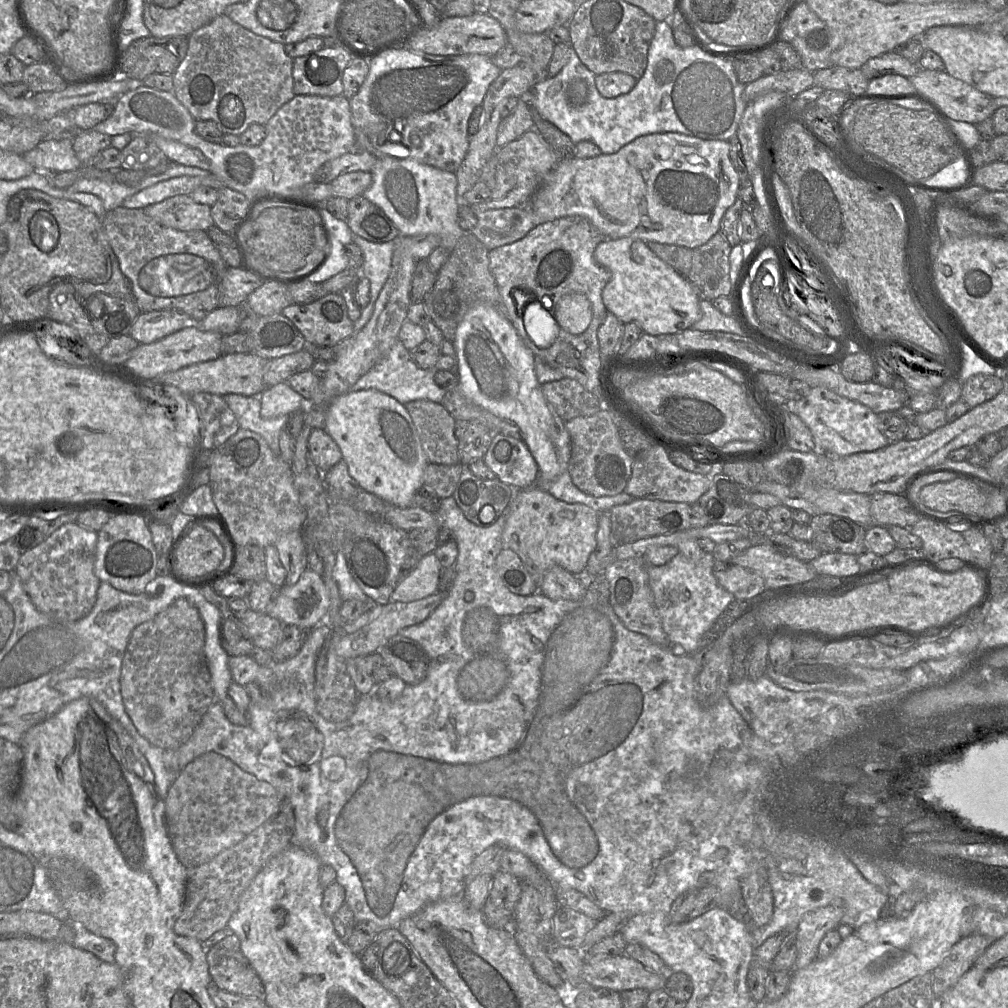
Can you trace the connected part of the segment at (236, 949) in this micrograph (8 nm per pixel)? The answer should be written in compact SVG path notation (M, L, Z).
M229 933L207 953L211 980L229 993L249 998L264 998L264 986L241 951L239 938Z

